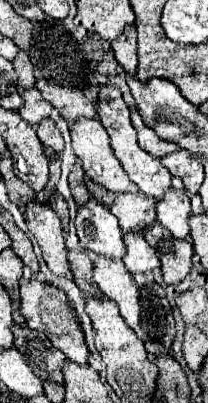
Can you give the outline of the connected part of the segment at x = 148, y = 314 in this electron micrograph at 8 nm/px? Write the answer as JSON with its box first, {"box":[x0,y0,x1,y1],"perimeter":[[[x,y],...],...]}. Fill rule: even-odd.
{"box":[94,257,176,355],"perimeter":[[[94,257],[94,281],[98,283],[100,291],[116,301],[120,307],[122,319],[132,327],[132,331],[144,341],[144,347],[150,355],[168,355],[172,353],[172,343],[176,337],[176,323],[174,323],[174,313],[172,307],[166,299],[164,287],[160,287],[154,277],[132,277],[124,263],[120,259],[102,259]]]}

